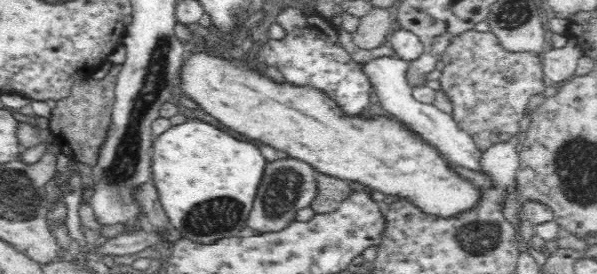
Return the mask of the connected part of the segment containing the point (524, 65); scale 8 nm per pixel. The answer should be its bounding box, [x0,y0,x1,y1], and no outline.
[438,30,545,152]

